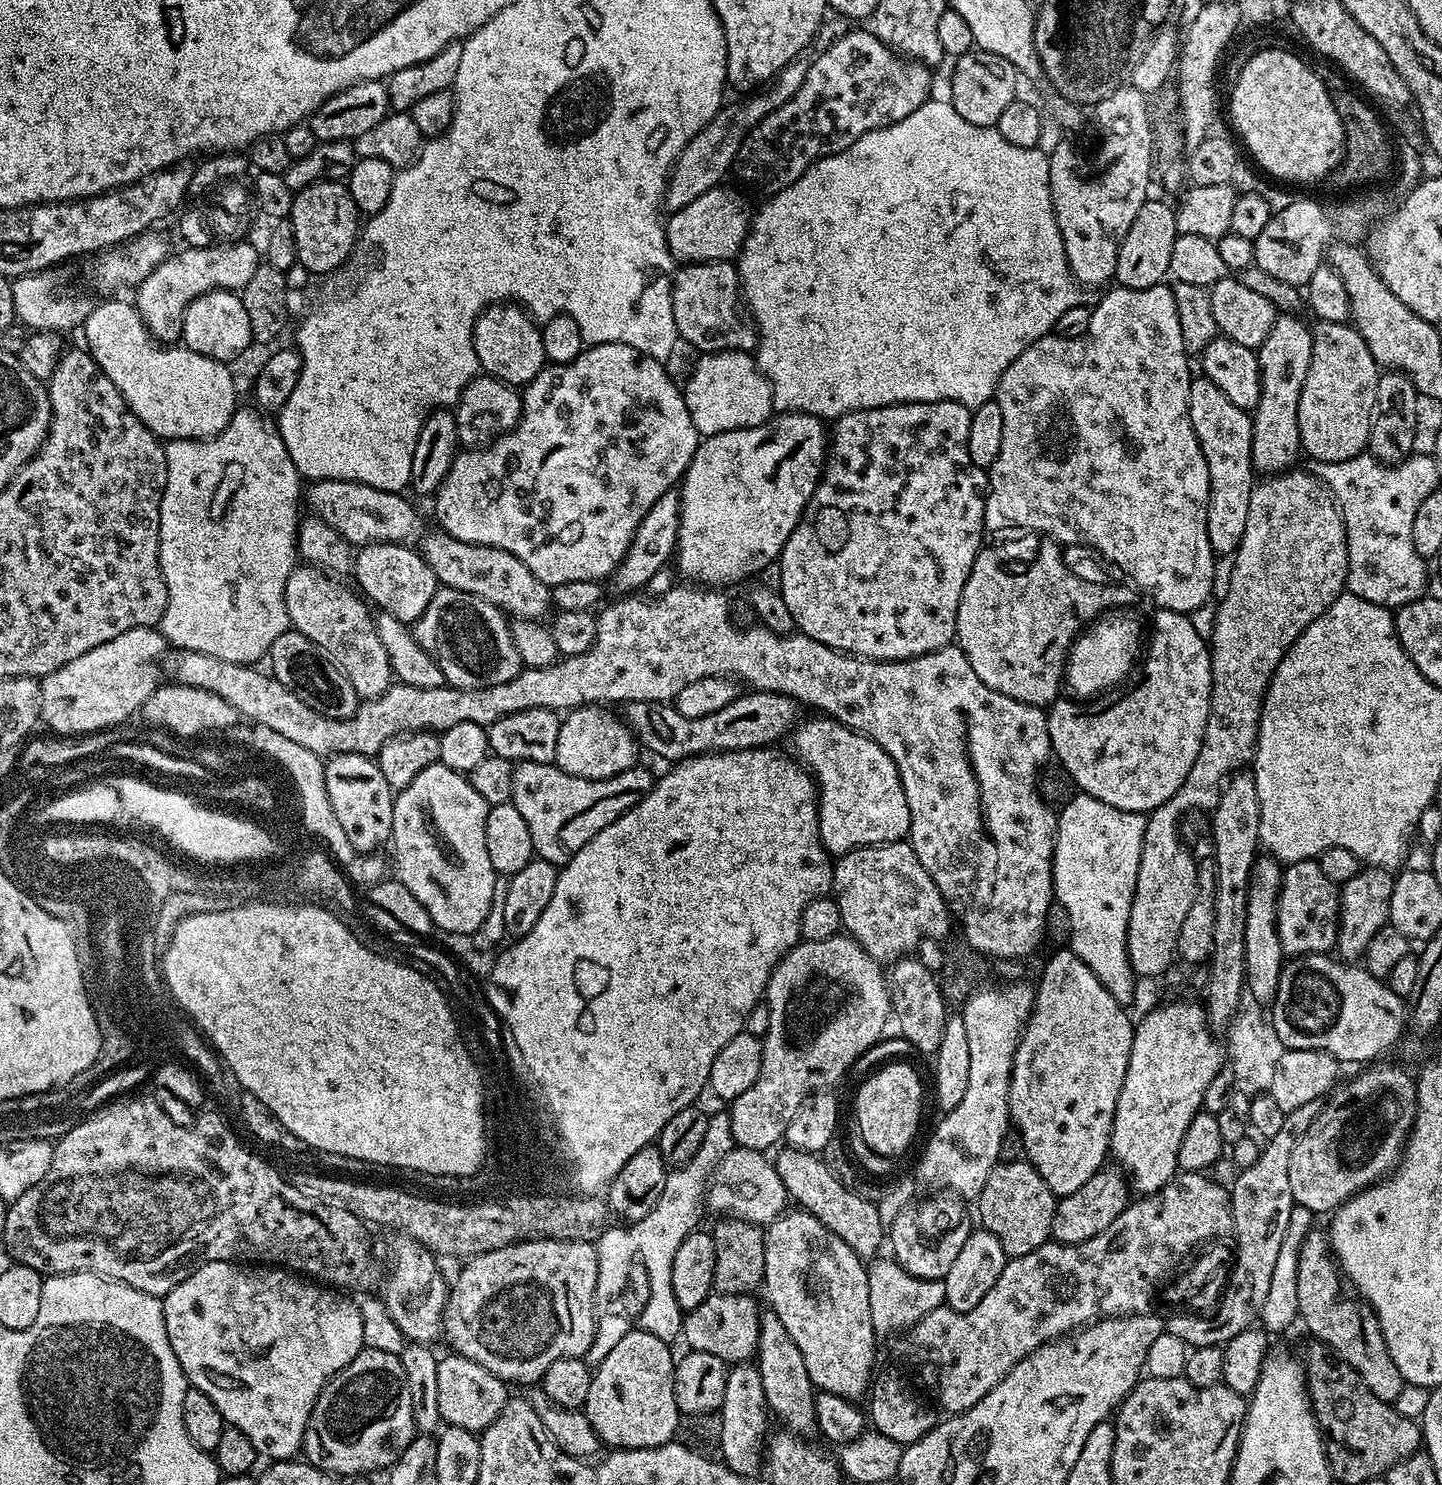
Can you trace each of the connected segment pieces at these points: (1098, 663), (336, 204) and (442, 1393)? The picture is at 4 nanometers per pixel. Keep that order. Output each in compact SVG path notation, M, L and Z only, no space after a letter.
M1128 606L1109 609L1091 621L1073 641L1065 661L1064 679L1067 689L1069 686L1074 692L1073 695L1087 700L1118 685L1129 674L1142 636L1142 626L1134 611Z
M319 180L295 193L290 219L297 261L309 274L332 274L343 268L362 231L362 213L356 208L347 183L338 180Z
M441 1355L438 1359L438 1414L445 1425L481 1433L498 1418L502 1406L510 1398L509 1385L498 1379L486 1366L478 1366L465 1356Z

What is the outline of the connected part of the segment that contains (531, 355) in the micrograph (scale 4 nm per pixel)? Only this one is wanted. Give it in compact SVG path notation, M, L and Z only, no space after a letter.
M508 307L512 308L498 313L496 320L477 318L472 327L472 345L480 367L487 375L498 378L503 384L523 386L545 368L546 357L540 328L519 307Z

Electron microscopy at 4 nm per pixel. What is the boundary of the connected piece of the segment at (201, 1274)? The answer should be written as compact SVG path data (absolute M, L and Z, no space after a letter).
M215 1260L194 1270L194 1274L186 1278L186 1282L178 1282L178 1286L174 1286L174 1290L170 1290L167 1296L163 1297L162 1303L166 1334L170 1338L170 1346L188 1378L189 1385L202 1390L202 1394L206 1394L206 1398L210 1398L210 1402L218 1406L225 1425L242 1430L242 1434L246 1434L246 1438L254 1442L254 1450L257 1454L261 1457L269 1456L267 1459L275 1462L293 1459L303 1449L306 1422L310 1418L310 1410L314 1410L314 1402L318 1394L327 1386L330 1378L338 1374L338 1370L345 1368L366 1347L362 1334L360 1305L348 1296L351 1295L331 1286L313 1282L303 1275L279 1266L245 1266L240 1262Z

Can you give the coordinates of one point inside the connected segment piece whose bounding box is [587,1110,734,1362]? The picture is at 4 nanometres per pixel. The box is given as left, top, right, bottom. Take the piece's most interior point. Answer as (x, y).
(634, 1262)

